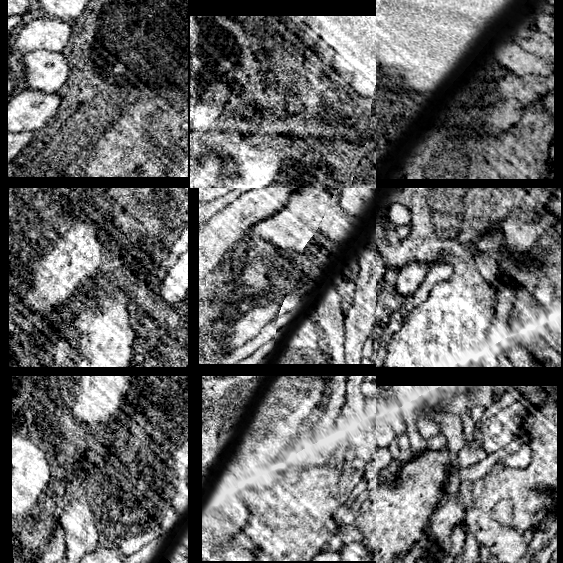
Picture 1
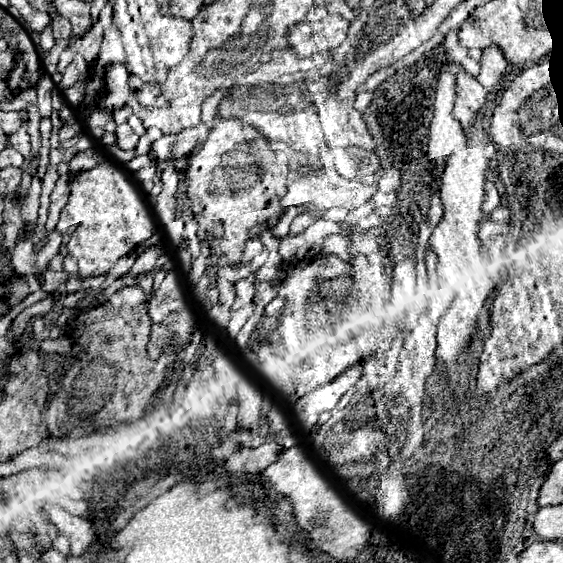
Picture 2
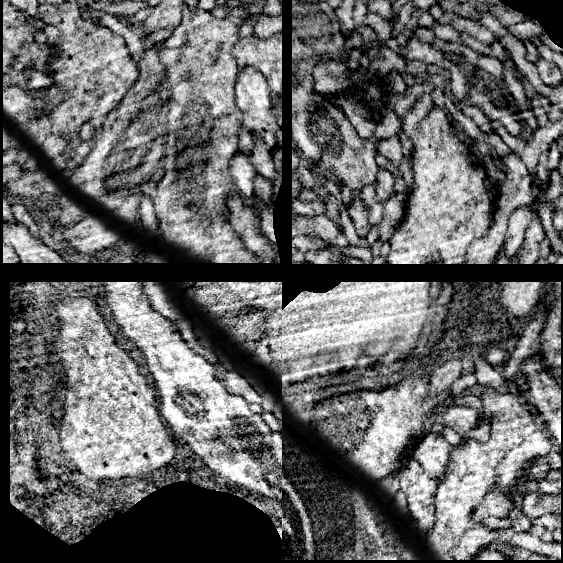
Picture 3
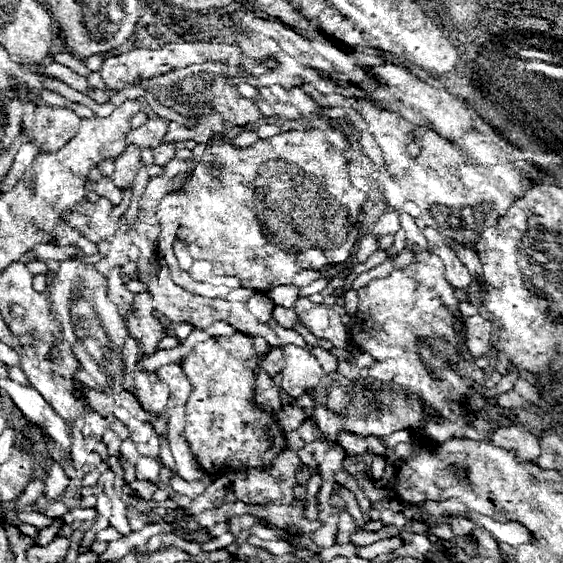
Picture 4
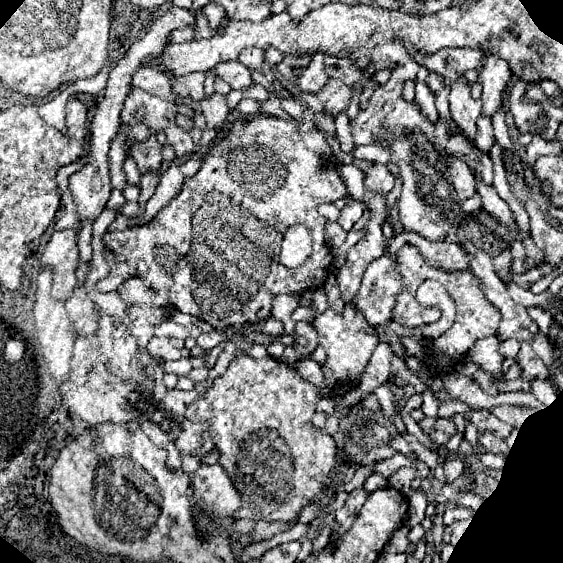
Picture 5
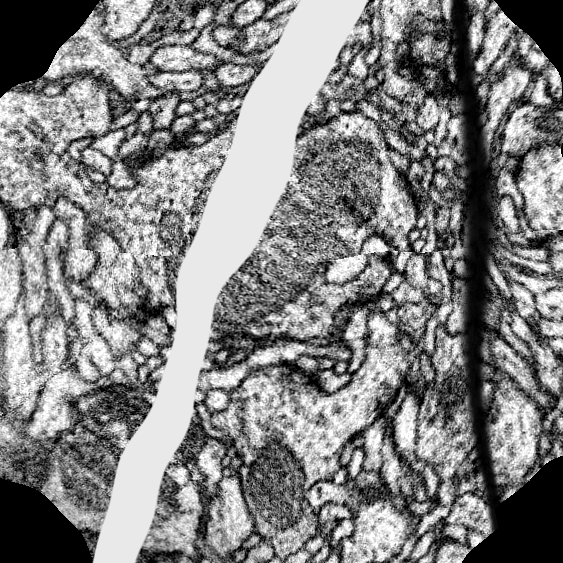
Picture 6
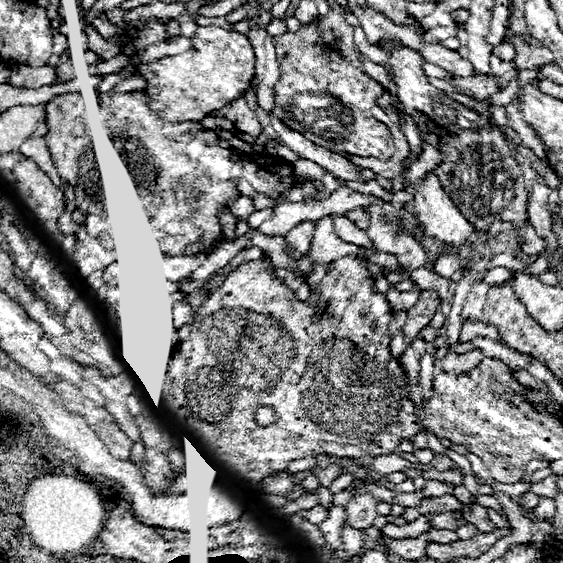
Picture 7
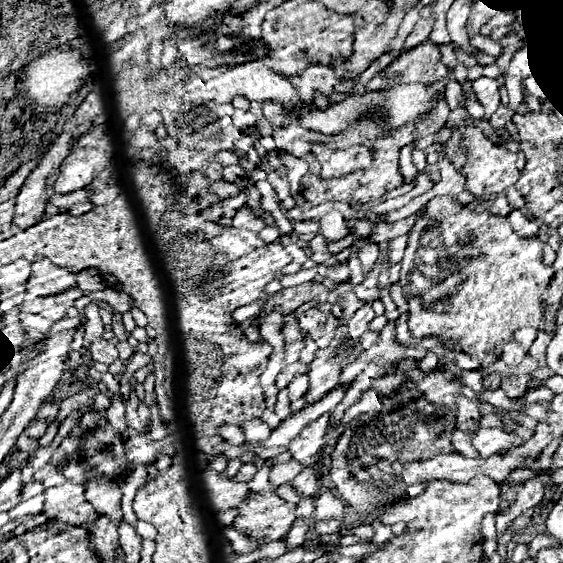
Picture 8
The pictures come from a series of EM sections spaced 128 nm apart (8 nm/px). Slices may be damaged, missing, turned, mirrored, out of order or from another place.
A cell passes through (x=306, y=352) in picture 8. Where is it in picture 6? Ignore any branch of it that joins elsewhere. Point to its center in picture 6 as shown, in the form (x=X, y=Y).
(x=292, y=439)

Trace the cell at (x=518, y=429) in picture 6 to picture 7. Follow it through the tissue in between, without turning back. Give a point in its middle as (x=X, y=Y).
(x=464, y=131)

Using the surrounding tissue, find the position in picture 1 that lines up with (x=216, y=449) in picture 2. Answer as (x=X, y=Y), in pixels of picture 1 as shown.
(x=408, y=103)

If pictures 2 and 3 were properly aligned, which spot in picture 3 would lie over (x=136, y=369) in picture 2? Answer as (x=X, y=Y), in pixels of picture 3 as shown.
(x=315, y=91)

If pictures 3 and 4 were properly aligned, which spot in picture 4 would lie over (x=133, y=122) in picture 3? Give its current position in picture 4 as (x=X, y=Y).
(x=90, y=304)

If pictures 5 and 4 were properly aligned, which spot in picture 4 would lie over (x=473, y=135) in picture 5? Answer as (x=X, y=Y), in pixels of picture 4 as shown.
(x=43, y=368)

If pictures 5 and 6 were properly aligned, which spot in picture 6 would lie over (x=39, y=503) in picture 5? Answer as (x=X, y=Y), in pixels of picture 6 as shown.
(x=1, y=469)

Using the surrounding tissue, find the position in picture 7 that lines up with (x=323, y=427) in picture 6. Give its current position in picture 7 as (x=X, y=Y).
(x=219, y=180)

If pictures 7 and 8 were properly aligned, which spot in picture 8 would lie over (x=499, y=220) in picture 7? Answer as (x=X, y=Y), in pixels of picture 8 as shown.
(x=349, y=489)

